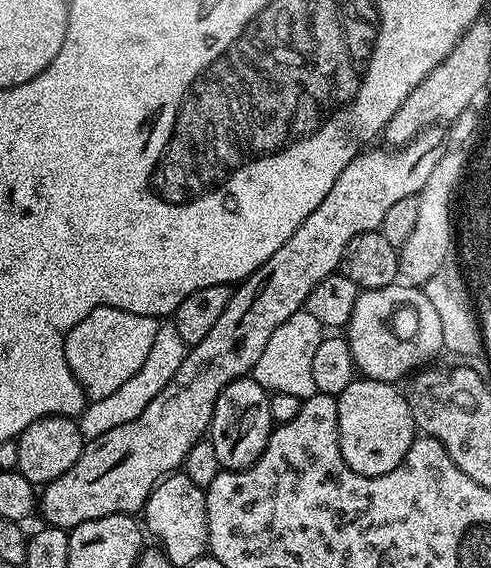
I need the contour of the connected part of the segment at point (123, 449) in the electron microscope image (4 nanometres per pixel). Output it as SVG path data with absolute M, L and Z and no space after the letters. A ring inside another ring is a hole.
M425 132L403 148L369 149L350 160L350 164L342 168L342 176L334 180L334 188L326 192L326 200L322 200L322 204L318 204L318 208L314 208L314 212L302 220L298 232L294 232L294 236L290 236L290 240L286 240L286 244L282 244L282 248L278 248L270 260L263 262L249 278L233 289L230 304L226 304L226 312L222 312L222 317L216 321L214 328L210 328L210 333L185 353L182 368L178 368L178 372L174 372L174 380L170 380L170 384L166 384L166 388L162 388L162 392L150 400L150 404L146 404L146 412L130 420L130 424L122 424L122 428L106 432L106 436L91 439L75 464L63 476L43 487L38 498L39 513L44 513L43 521L59 530L71 532L86 520L98 520L111 514L139 515L150 492L169 474L177 473L184 465L186 452L190 452L190 448L194 448L194 444L201 442L209 433L214 404L222 388L234 380L251 375L274 328L278 328L278 324L286 324L290 316L304 309L304 302L310 292L314 292L314 284L318 284L318 280L326 280L326 276L341 269L345 250L356 236L379 231L384 225L386 212L390 212L398 200L416 198L424 185L433 179L434 164L438 157L436 145L439 142L436 132Z

